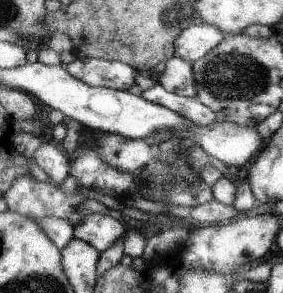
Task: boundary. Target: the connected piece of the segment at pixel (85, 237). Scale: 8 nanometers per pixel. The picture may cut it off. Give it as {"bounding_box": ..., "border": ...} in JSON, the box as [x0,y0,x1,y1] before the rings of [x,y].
{"bounding_box":[74,214,126,254],"border":[[[89,214],[74,226],[74,238],[87,242],[100,254],[126,233],[125,226],[108,214]]]}

